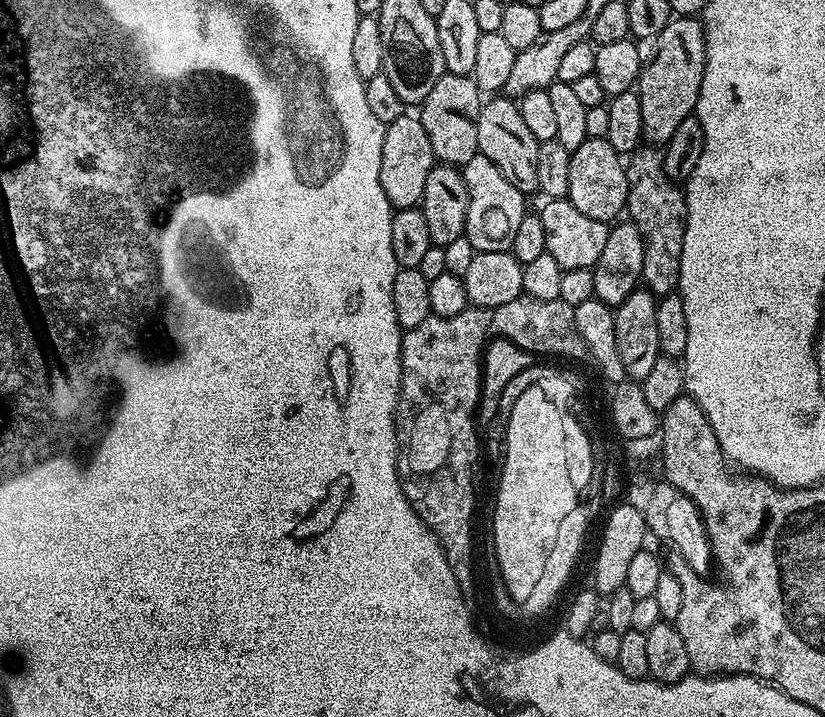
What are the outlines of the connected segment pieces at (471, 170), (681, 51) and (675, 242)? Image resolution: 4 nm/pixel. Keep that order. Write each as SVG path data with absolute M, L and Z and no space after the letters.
M477 155L470 158L462 166L466 190L468 191L468 205L466 206L466 226L464 235L468 237L470 246L477 252L506 252L514 242L514 234L526 215L524 208L525 193L514 186L514 182L506 182L502 170L490 162L490 158Z
M676 16L656 36L654 47L652 57L643 61L634 91L642 102L643 139L667 142L682 120L696 111L706 60L703 23L695 16Z
M659 147L637 148L627 157L626 167L628 169L626 216L638 230L638 234L642 234L644 243L640 278L643 287L659 298L675 291L680 283L682 242L686 230L688 207L684 201L681 185L669 179L664 169L664 154Z

